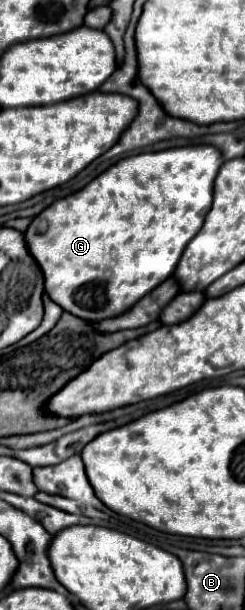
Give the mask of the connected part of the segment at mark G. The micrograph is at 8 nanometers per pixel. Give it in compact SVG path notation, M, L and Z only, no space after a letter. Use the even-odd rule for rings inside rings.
M211 144L145 152L113 164L83 190L69 194L39 216L27 228L27 244L45 274L47 294L67 312L83 320L101 322L115 318L167 280L191 238L201 230L213 204L213 180L223 164L223 154Z

